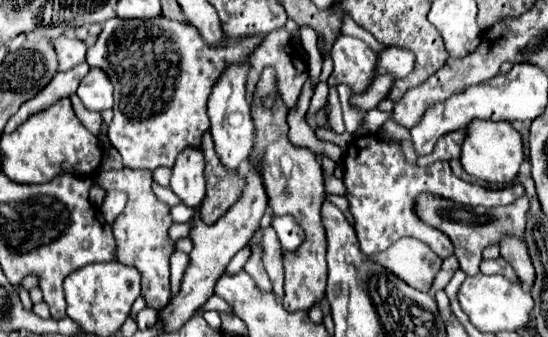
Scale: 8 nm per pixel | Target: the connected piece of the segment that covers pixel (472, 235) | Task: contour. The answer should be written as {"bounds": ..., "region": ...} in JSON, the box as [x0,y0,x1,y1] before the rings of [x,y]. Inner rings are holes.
{"bounds":[416,194,528,276],"region":[[[428,194],[428,196],[420,196],[416,200],[416,212],[420,212],[418,216],[426,224],[432,224],[434,228],[444,232],[452,240],[452,244],[456,248],[456,258],[458,258],[460,270],[466,272],[468,276],[476,276],[478,266],[480,266],[480,254],[484,248],[488,248],[490,244],[500,244],[500,240],[504,236],[518,236],[520,240],[524,240],[528,198],[522,196],[508,206],[484,208],[484,206],[464,206],[464,204],[456,204],[456,202]]]}

